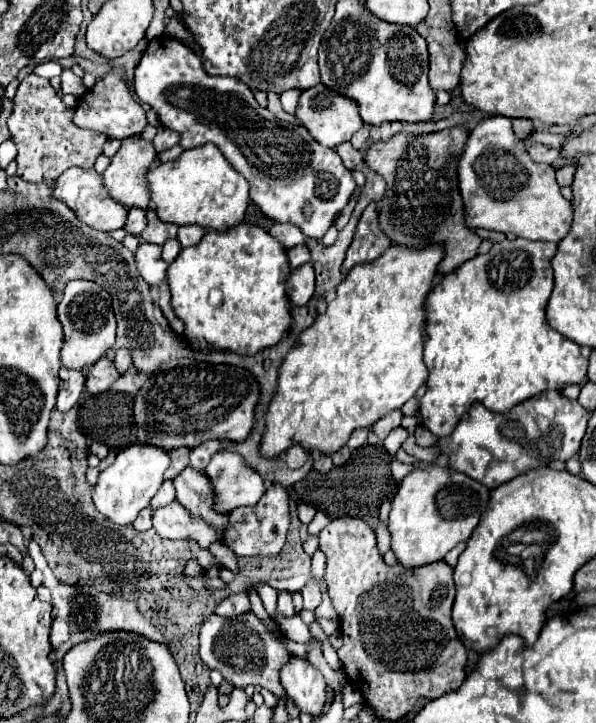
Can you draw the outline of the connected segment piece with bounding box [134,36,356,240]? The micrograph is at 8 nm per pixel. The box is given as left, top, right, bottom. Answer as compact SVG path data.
M158 36L150 40L140 64L134 70L134 92L140 102L150 104L158 112L158 118L166 128L180 132L182 148L196 148L206 142L216 144L226 160L248 180L250 198L254 204L276 222L296 224L308 238L320 240L326 234L356 188L352 174L342 164L334 148L320 146L308 134L308 130L304 130L304 126L278 120L268 108L262 108L256 102L252 90L238 78L204 74L200 58L180 40L170 36Z

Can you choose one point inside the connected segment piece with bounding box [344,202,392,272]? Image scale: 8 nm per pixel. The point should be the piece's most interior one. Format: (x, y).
(369, 242)

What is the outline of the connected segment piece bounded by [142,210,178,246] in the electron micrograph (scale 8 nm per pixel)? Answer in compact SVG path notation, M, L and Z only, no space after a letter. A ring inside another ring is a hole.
M148 210L146 212L146 218L148 218L148 226L142 232L142 238L146 242L162 246L168 238L176 238L178 226L172 226L168 222L160 222L160 218L156 218L156 212L154 210Z

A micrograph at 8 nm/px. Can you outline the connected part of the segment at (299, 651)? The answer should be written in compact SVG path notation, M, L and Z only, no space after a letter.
M278 630L278 634L276 634L280 640L284 640L285 646L292 652L294 655L297 655L301 658L307 658L308 657L308 651L307 651L307 644L301 644L296 643L294 641L291 641L289 639L286 639L282 633Z

